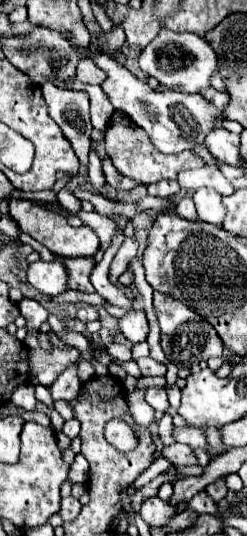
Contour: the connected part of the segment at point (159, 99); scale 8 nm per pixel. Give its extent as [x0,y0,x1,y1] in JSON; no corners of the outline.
[83,50,225,154]

